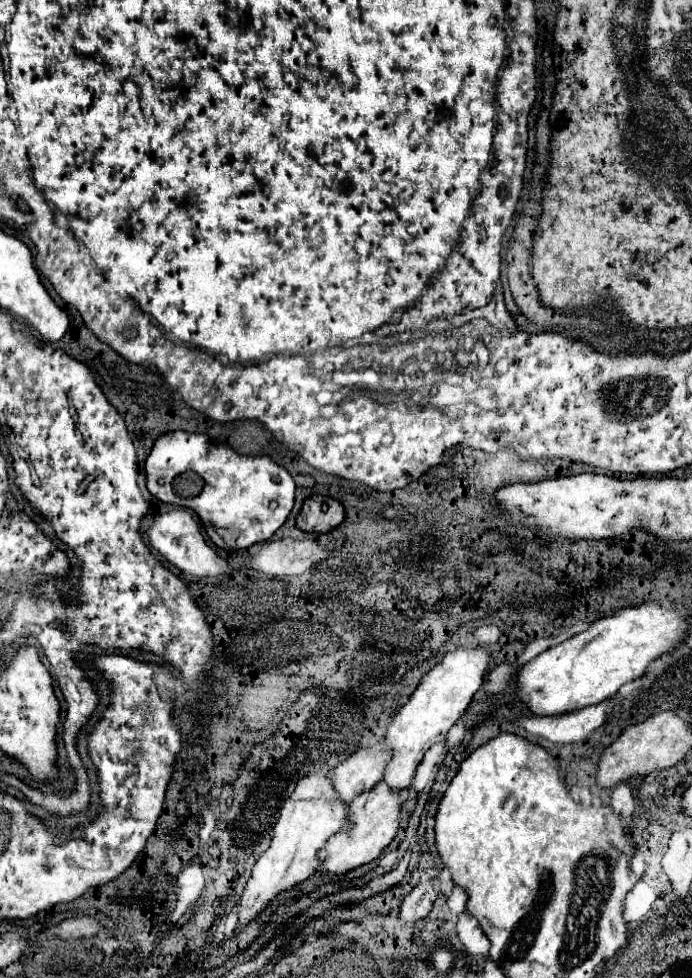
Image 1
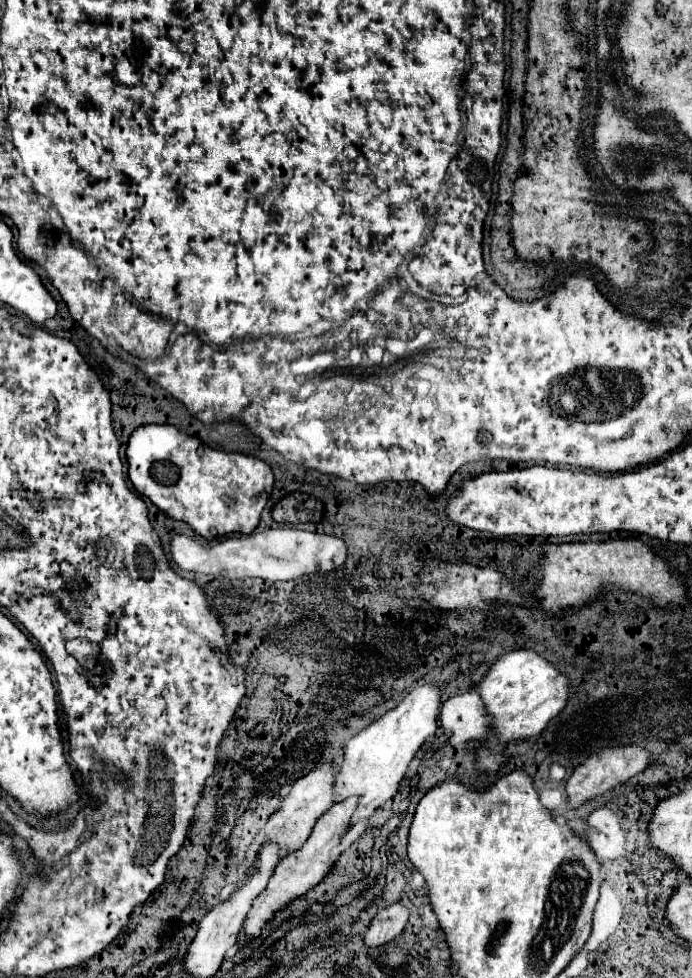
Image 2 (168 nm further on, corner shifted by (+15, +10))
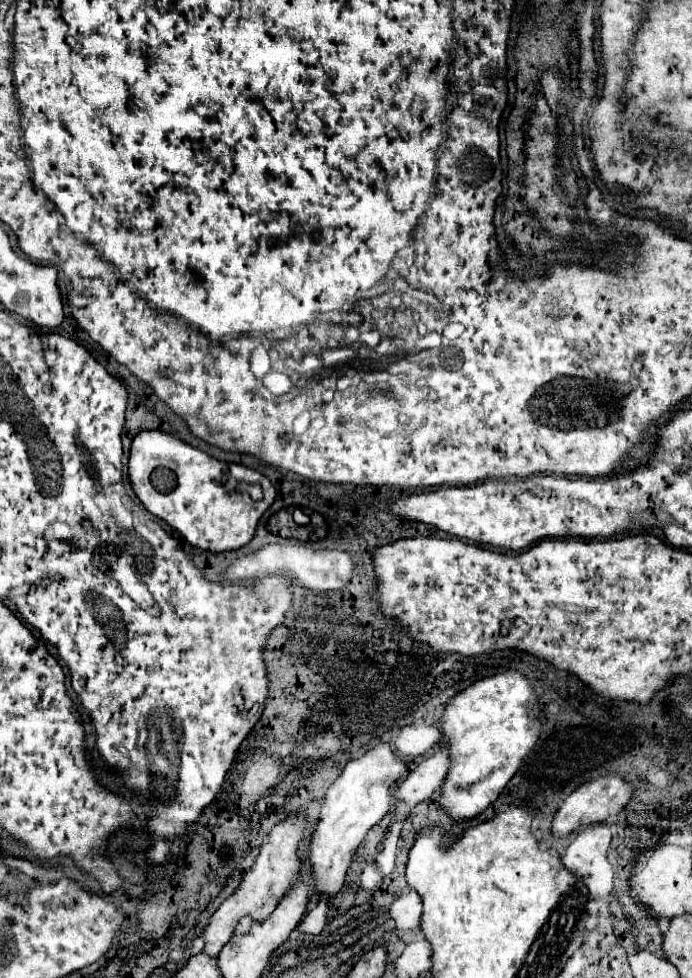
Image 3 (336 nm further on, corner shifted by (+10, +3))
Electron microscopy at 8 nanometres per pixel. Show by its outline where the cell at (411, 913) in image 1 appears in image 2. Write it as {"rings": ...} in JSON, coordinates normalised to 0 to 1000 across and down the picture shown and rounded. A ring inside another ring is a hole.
{"rings":[[[579,921],[565,923],[562,927],[551,929],[536,942],[533,952],[527,956],[527,964],[533,968],[545,968],[568,962],[574,956],[579,956],[588,940],[591,940],[591,929]]]}

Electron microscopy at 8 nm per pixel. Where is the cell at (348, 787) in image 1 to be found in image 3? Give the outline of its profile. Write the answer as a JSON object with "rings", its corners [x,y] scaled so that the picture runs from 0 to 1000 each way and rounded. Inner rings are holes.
{"rings":[[[431,834],[428,838],[413,836],[393,847],[393,851],[387,853],[387,859],[376,867],[376,873],[373,873],[364,890],[350,898],[350,904],[344,906],[344,910],[318,924],[318,928],[306,935],[301,947],[295,949],[292,959],[295,959],[295,973],[301,978],[306,978],[306,980],[315,978],[315,973],[338,957],[338,951],[353,937],[361,937],[370,943],[379,943],[382,937],[390,937],[390,933],[399,928],[405,918],[419,910],[419,906],[425,904],[425,900],[431,896],[431,890],[436,885],[431,867],[439,863],[439,857],[445,855],[445,847],[448,845],[436,834]]]}

